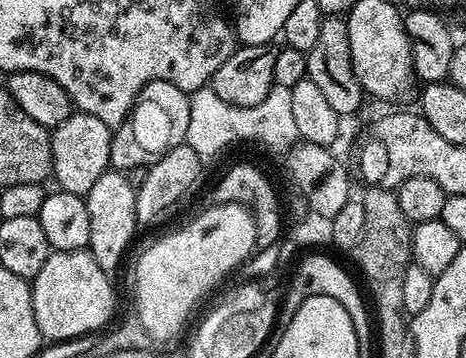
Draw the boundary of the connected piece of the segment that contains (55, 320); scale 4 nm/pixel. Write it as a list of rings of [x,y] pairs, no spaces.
[[[56,250],[45,260],[45,268],[37,272],[37,276],[31,282],[31,299],[33,300],[33,312],[37,320],[37,328],[40,335],[47,340],[66,340],[80,338],[83,335],[94,335],[111,318],[115,310],[115,290],[111,287],[108,271],[103,270],[93,260],[93,256],[87,250],[74,250],[65,252]]]

